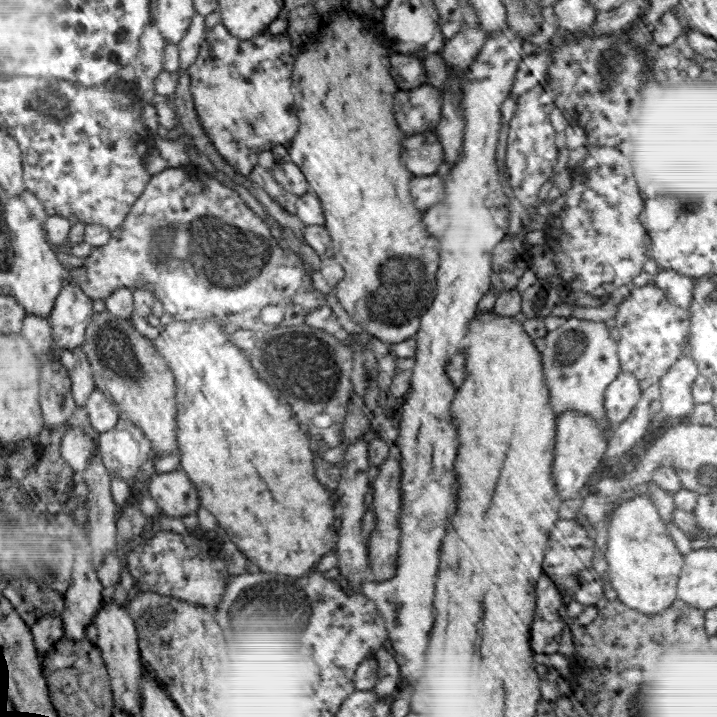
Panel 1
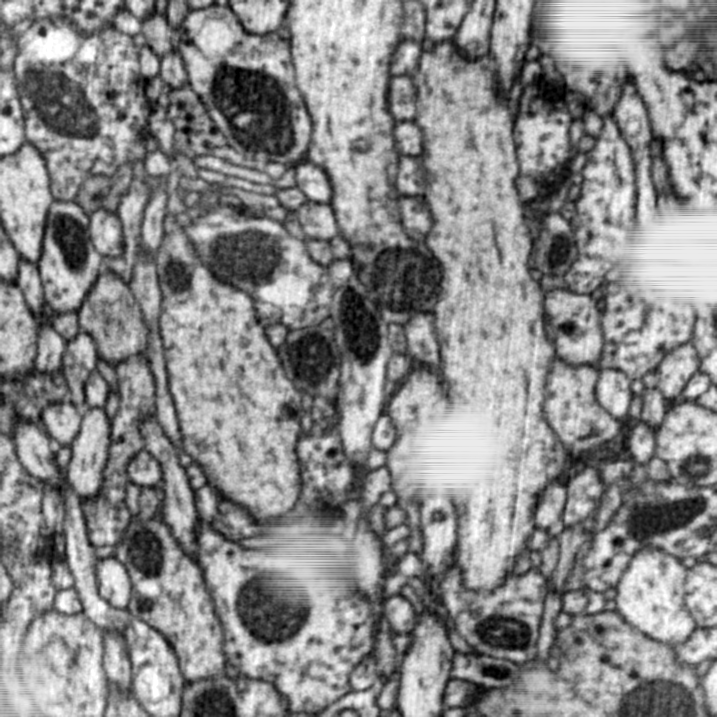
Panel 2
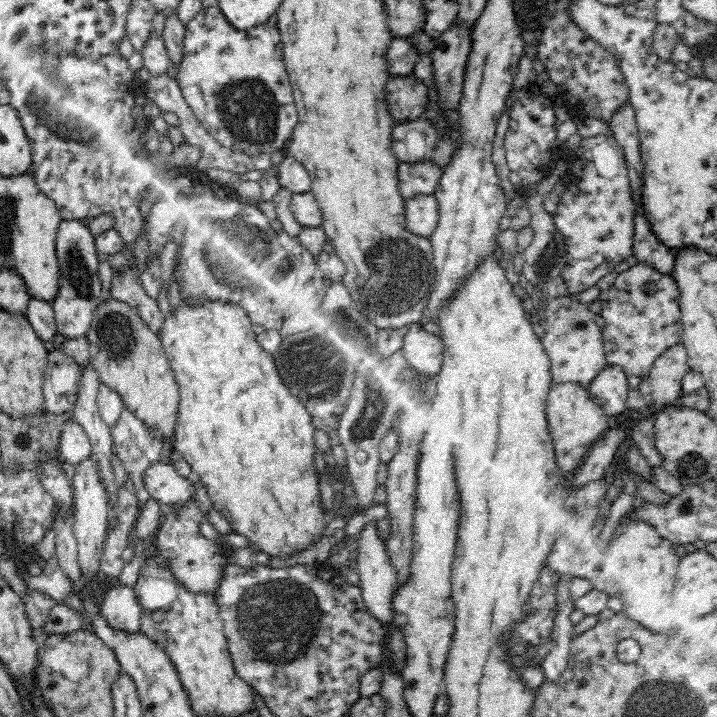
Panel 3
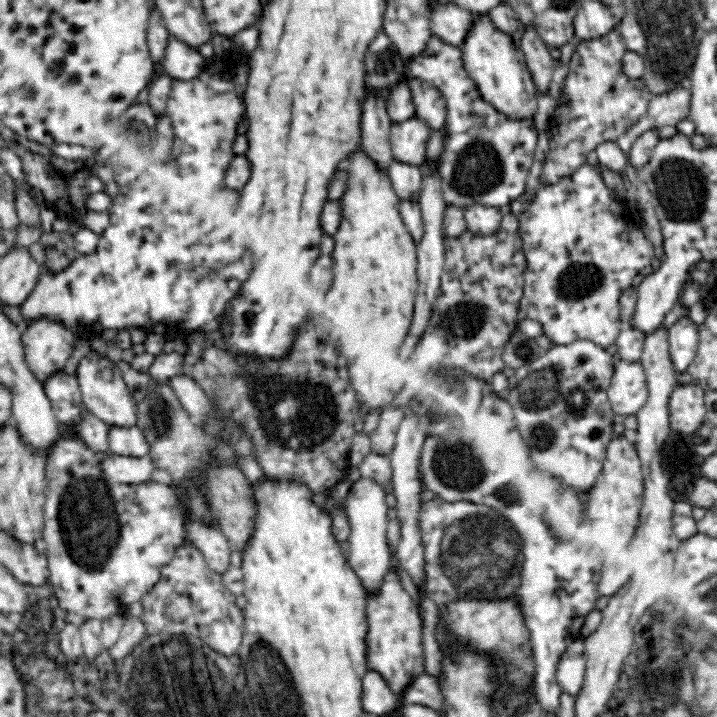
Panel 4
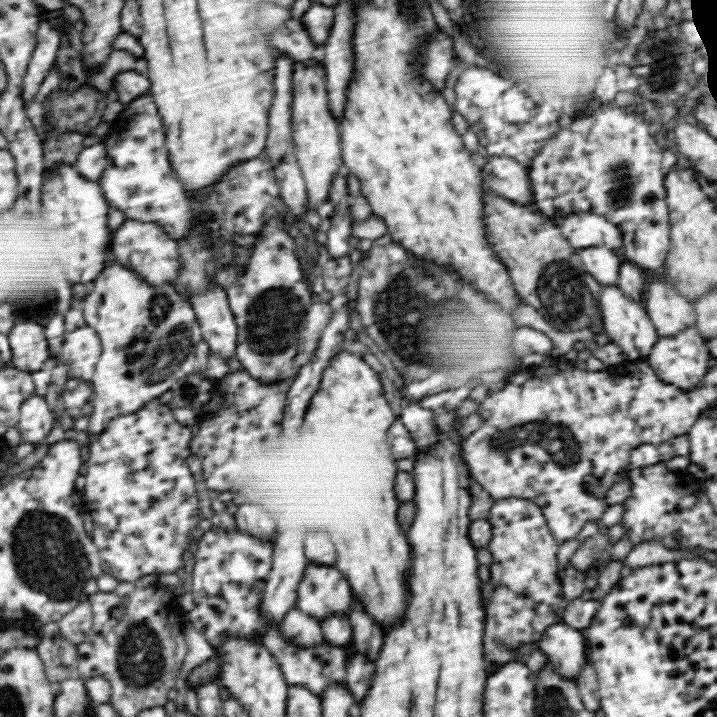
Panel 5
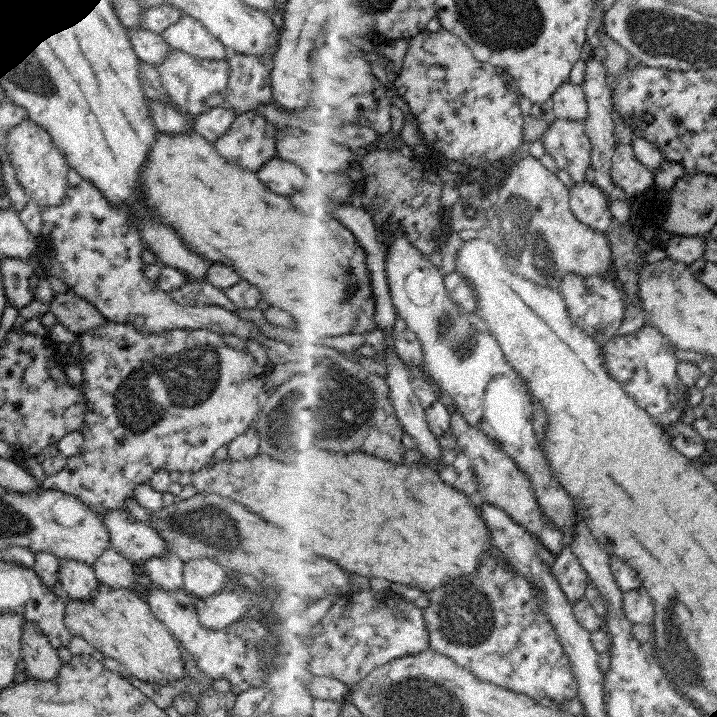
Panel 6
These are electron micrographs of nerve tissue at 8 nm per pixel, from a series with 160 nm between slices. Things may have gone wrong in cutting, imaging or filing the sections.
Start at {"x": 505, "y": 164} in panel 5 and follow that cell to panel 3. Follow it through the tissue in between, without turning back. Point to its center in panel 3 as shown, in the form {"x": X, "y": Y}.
{"x": 168, "y": 488}

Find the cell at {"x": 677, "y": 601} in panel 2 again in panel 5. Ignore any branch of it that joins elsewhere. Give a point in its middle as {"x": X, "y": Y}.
{"x": 75, "y": 226}

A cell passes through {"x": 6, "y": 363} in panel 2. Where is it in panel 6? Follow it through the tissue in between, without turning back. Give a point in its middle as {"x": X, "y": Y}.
{"x": 119, "y": 624}

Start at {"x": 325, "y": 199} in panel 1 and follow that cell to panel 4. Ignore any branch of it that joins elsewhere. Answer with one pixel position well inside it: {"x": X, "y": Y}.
{"x": 369, "y": 309}

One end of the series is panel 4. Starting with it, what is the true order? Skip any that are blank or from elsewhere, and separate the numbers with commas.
4, 5, 6, 1, 3, 2

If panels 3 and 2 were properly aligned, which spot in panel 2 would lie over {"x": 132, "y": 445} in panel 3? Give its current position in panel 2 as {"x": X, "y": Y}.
{"x": 125, "y": 439}

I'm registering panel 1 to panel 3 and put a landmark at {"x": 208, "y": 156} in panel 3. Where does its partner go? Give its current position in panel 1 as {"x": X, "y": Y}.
{"x": 215, "y": 162}

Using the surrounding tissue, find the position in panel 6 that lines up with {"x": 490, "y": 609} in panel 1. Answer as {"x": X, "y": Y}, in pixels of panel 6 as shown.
{"x": 622, "y": 458}

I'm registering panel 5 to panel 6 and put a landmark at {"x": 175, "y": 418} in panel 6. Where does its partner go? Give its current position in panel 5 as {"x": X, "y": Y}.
{"x": 539, "y": 420}

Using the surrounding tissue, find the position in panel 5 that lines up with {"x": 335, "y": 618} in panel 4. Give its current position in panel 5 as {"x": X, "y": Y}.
{"x": 363, "y": 101}

